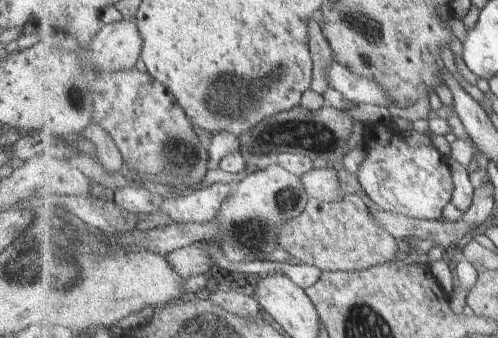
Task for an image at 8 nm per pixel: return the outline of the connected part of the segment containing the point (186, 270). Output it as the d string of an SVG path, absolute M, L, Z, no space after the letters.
M206 243L175 249L167 255L167 260L185 280L197 274L216 272Z

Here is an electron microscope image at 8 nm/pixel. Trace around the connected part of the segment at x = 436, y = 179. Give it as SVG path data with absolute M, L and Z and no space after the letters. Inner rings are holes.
M370 124L364 130L368 151L357 171L364 191L384 210L409 218L441 218L443 208L451 202L453 194L453 178L446 159L433 145L411 146L400 136L393 136L393 140L389 136L391 130L385 126L376 130L375 125Z

